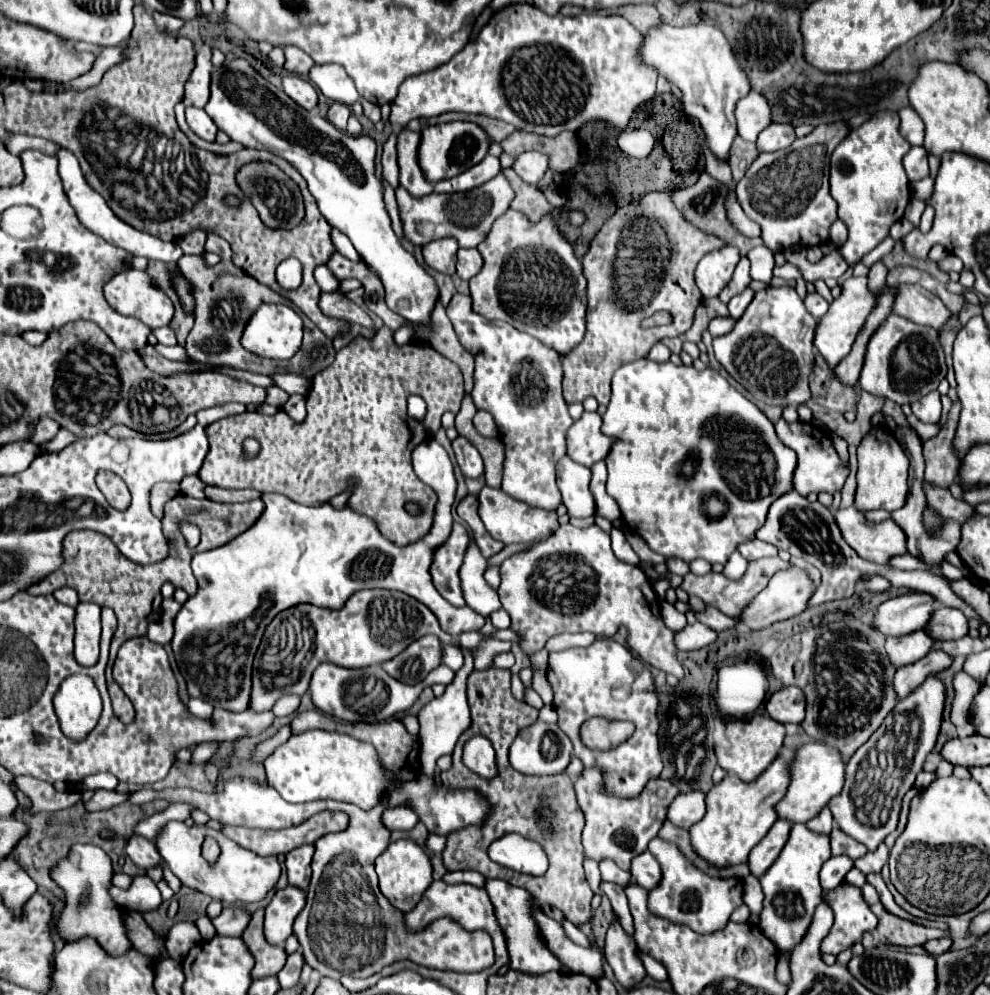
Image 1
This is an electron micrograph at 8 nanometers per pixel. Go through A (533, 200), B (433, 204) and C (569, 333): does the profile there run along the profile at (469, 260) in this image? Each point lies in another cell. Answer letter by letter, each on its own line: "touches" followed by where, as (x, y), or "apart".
A: apart
B: touches (468, 247)
C: touches (482, 264)

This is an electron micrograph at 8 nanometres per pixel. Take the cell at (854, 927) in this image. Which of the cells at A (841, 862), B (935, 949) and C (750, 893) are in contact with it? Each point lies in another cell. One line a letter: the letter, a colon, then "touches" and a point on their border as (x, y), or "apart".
A: touches (834, 887)
B: apart
C: apart

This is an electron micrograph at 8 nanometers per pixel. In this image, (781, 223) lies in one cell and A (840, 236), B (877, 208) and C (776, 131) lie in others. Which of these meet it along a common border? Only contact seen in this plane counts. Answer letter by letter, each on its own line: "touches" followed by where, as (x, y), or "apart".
A: touches (829, 231)
B: touches (829, 174)
C: touches (778, 149)

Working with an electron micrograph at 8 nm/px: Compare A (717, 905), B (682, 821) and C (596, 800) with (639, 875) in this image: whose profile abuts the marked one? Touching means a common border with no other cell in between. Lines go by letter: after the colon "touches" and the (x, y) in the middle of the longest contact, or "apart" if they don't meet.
A: touches (659, 866)
B: apart
C: touches (634, 856)

